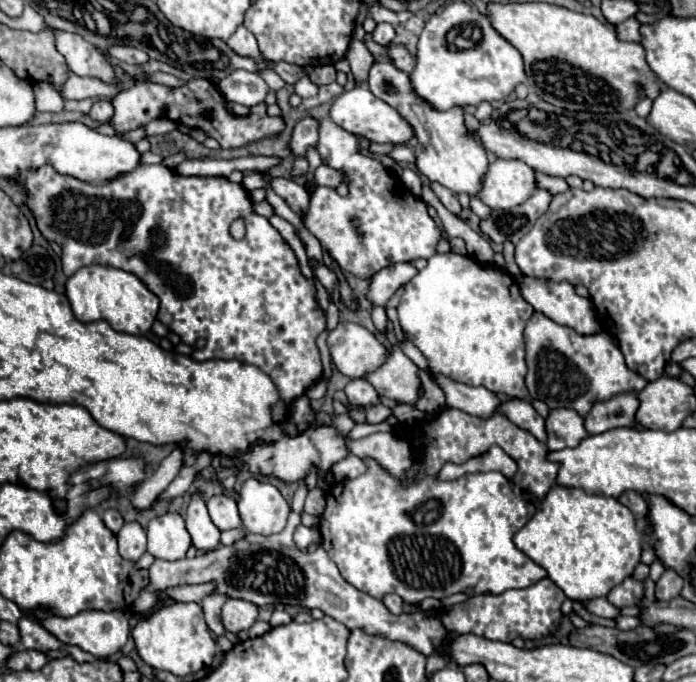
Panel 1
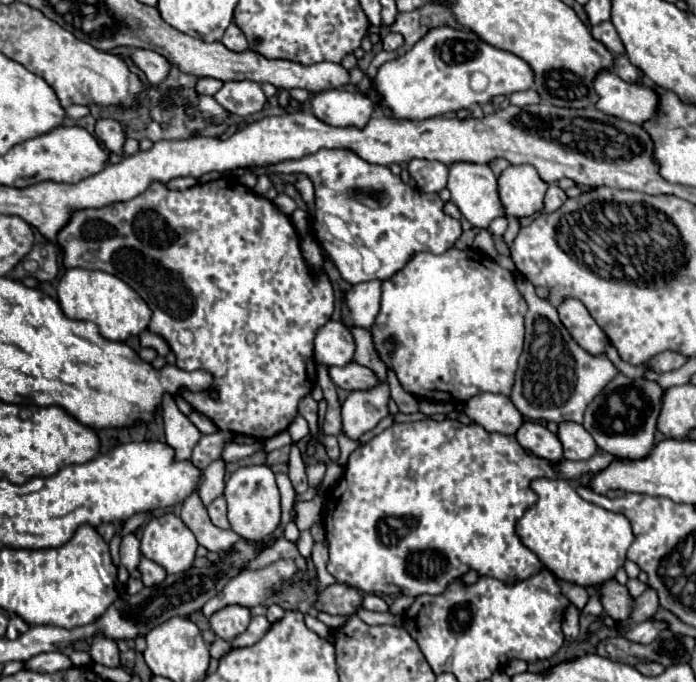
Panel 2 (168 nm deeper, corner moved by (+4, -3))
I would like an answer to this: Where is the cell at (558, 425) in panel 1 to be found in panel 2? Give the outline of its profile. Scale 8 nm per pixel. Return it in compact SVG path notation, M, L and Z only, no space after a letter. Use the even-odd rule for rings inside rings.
M562 421L558 425L558 439L564 447L564 457L572 461L590 459L598 451L590 433L586 433L586 429L574 421Z

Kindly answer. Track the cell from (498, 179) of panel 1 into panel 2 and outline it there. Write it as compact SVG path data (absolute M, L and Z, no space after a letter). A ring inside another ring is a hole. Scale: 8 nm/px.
M510 165L498 177L498 195L506 217L528 217L540 211L546 183L532 165Z

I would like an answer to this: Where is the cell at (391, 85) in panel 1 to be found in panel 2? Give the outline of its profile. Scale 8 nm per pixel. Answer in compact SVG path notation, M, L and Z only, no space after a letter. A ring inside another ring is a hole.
M462 161L458 165L448 165L448 169L448 191L452 201L472 225L488 227L494 217L504 215L498 199L496 175L490 165Z

